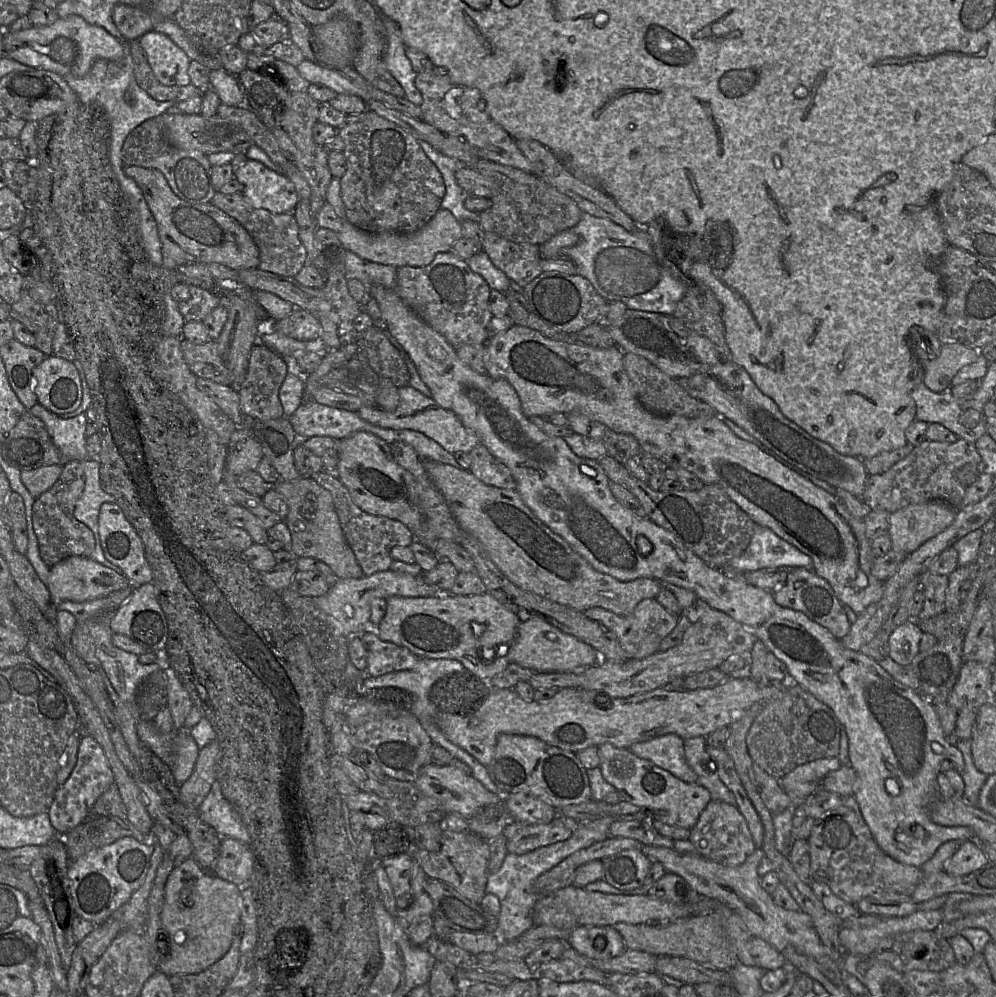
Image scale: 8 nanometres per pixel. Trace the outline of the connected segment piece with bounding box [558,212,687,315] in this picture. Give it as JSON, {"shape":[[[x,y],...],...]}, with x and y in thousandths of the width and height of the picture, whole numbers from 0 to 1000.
{"shape":[[[585,213],[583,221],[575,228],[581,236],[581,243],[564,251],[560,259],[569,259],[576,263],[581,275],[589,280],[599,294],[610,303],[623,302],[633,311],[645,311],[667,316],[676,316],[690,292],[690,286],[679,280],[673,272],[671,261],[664,250],[658,250],[647,228],[632,233],[612,220],[598,218]]]}

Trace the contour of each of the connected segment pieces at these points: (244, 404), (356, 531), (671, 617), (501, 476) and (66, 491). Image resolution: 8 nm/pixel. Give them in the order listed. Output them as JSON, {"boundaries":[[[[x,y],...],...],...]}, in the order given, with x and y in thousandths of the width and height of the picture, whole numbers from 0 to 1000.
{"boundaries":[[[[259,343],[254,347],[245,381],[240,386],[241,411],[246,418],[260,421],[272,421],[285,418],[284,408],[280,400],[280,391],[287,377],[293,371],[283,357]]],[[[326,471],[317,474],[314,479],[332,494],[345,539],[352,549],[365,578],[392,572],[396,563],[392,558],[394,550],[413,548],[417,543],[416,537],[411,530],[400,522],[372,517],[362,512],[354,504],[346,486],[339,479],[330,476]]],[[[659,600],[645,602],[640,606],[636,614],[630,618],[622,618],[602,609],[592,610],[586,613],[586,617],[603,625],[615,634],[632,661],[645,661],[662,654],[663,645],[676,633],[682,623],[682,618],[669,613]]],[[[481,445],[472,456],[474,464],[471,472],[482,482],[499,489],[518,491],[518,483],[513,471],[486,446]]],[[[67,462],[56,484],[33,507],[33,530],[38,541],[40,556],[44,564],[52,570],[71,558],[90,559],[95,551],[92,532],[74,518],[75,508],[85,489],[85,476],[81,462]]]]}

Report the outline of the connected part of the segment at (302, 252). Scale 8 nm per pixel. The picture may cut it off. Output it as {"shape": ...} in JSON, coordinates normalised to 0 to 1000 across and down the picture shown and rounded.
{"shape":[[[218,192],[211,203],[237,220],[252,236],[260,251],[260,269],[282,277],[296,278],[310,264],[308,251],[300,237],[300,226],[293,213],[276,215],[255,208],[243,195],[224,195]]]}

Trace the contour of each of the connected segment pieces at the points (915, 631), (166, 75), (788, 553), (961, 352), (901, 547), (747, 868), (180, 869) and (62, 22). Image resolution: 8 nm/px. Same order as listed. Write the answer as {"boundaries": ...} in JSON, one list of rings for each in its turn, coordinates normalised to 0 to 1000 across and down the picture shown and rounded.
{"boundaries":[[[[919,621],[903,627],[893,639],[893,658],[907,669],[914,668],[924,654],[926,635]]],[[[151,31],[138,39],[157,79],[166,86],[192,84],[189,68],[192,59],[168,35]]],[[[759,526],[750,551],[745,557],[733,562],[730,571],[726,573],[744,578],[749,574],[777,569],[816,571],[816,563],[774,531]]],[[[950,342],[945,348],[943,357],[928,366],[928,385],[937,393],[954,392],[958,377],[967,368],[979,363],[984,353],[980,349],[969,347],[961,342]]],[[[934,502],[912,507],[894,516],[892,536],[895,552],[909,556],[918,554],[959,522],[961,510],[947,502]]],[[[645,848],[643,852],[653,863],[663,865],[670,875],[685,880],[704,899],[718,902],[738,914],[755,939],[768,943],[781,954],[795,948],[845,982],[846,973],[830,956],[813,919],[804,913],[790,913],[781,909],[774,898],[763,889],[760,871],[765,861],[769,859],[765,851],[759,851],[748,865],[737,870],[717,865],[701,855],[682,857],[676,851],[655,848]]],[[[195,860],[176,869],[167,885],[163,925],[168,944],[159,973],[169,979],[197,977],[223,961],[241,928],[241,893],[242,890],[204,873]]],[[[78,15],[58,18],[48,26],[33,26],[27,30],[4,31],[4,57],[22,64],[52,71],[60,76],[86,75],[93,64],[99,60],[118,61],[124,56],[126,42],[111,35],[102,27],[87,23]]]]}

